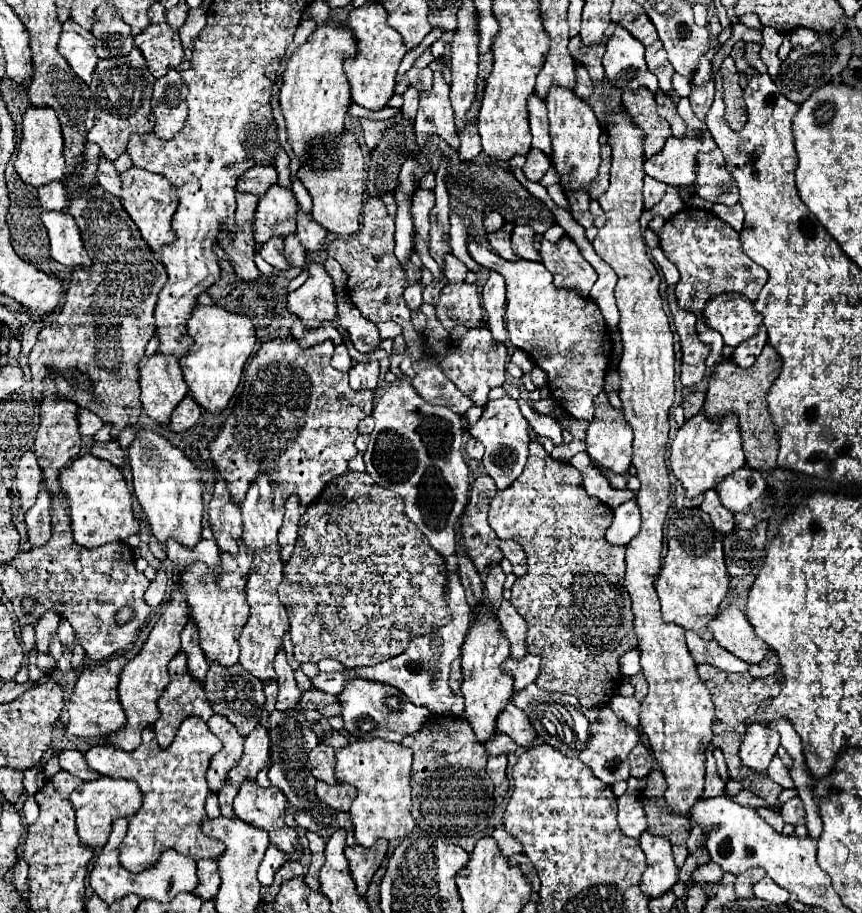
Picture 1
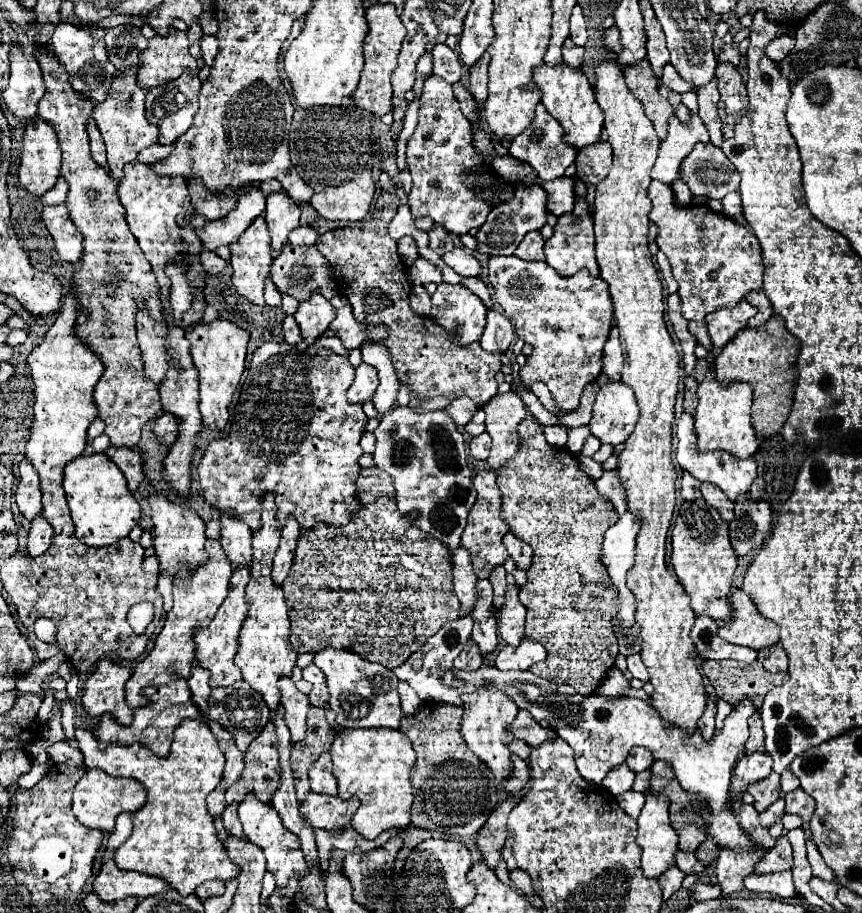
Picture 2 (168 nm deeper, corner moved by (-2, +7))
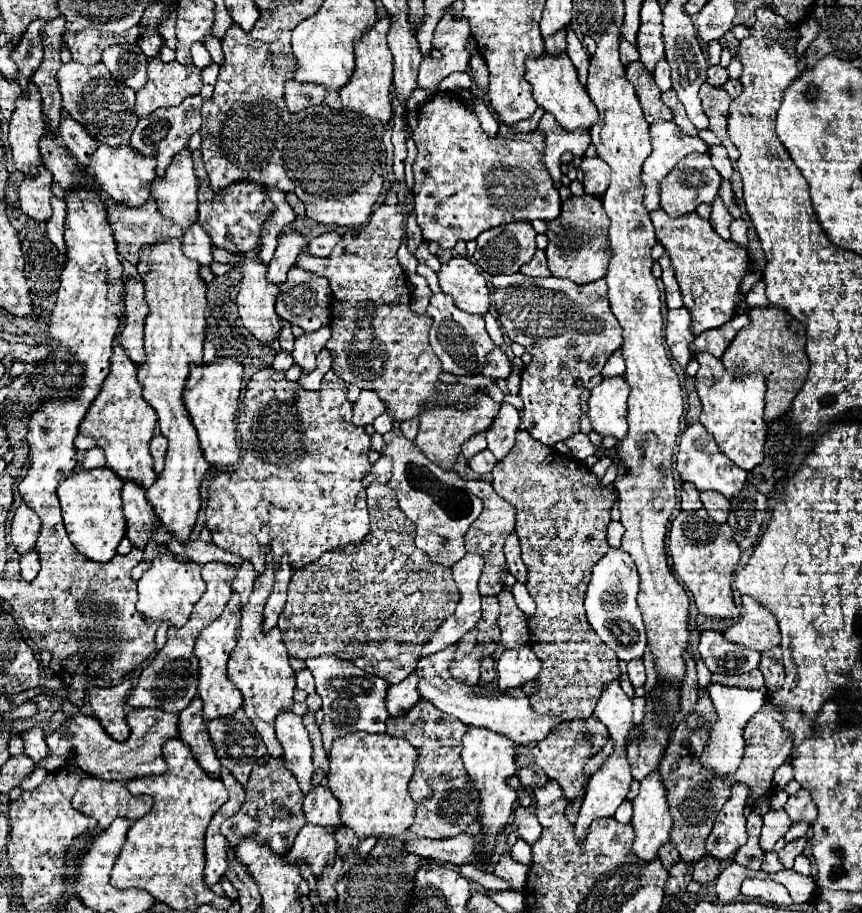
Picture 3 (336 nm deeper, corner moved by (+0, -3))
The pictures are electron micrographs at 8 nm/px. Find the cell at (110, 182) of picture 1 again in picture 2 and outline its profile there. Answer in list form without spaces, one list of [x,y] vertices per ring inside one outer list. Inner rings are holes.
[[[90,117],[90,121],[88,121],[88,137],[90,137],[92,159],[94,159],[100,167],[108,169],[108,165],[106,165],[106,147],[104,147],[104,139],[102,139],[102,135],[100,135],[100,131],[98,131],[98,127],[96,127],[96,123],[94,123],[92,117]]]

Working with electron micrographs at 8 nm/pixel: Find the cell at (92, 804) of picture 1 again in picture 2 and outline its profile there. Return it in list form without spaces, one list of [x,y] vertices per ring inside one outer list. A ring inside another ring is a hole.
[[[88,769],[84,777],[76,783],[72,795],[72,811],[78,821],[90,829],[100,829],[104,833],[114,831],[114,821],[120,813],[134,813],[146,803],[146,789],[136,779],[112,777],[100,769]]]

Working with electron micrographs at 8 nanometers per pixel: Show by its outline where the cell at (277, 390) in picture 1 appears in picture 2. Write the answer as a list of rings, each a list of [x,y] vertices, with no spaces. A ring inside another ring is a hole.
[[[268,341],[264,345],[260,345],[254,353],[252,353],[252,361],[248,371],[244,373],[244,383],[242,383],[242,391],[238,397],[238,403],[234,405],[234,413],[230,419],[230,433],[222,439],[214,439],[208,447],[206,453],[198,465],[198,475],[200,475],[200,485],[204,491],[204,497],[210,505],[214,505],[218,511],[228,511],[228,515],[236,515],[238,519],[244,519],[248,523],[248,527],[252,527],[252,531],[256,531],[256,527],[260,527],[260,495],[264,495],[264,491],[272,491],[276,495],[276,503],[278,503],[278,517],[280,523],[284,523],[284,519],[288,515],[294,515],[300,523],[302,529],[310,529],[314,527],[318,521],[328,523],[328,525],[344,525],[350,519],[350,513],[356,509],[356,475],[360,471],[358,465],[358,457],[364,453],[360,447],[360,437],[364,433],[364,423],[366,423],[366,415],[362,411],[360,403],[348,403],[346,399],[346,391],[352,385],[355,376],[355,369],[346,357],[342,357],[336,353],[330,353],[326,349],[320,349],[314,357],[302,353],[296,349],[296,345],[290,345],[286,341],[276,343],[276,341]]]

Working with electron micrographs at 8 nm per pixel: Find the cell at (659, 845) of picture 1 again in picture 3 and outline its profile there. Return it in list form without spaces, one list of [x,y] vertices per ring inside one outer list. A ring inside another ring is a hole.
[[[652,771],[640,781],[640,791],[632,801],[632,809],[632,827],[636,831],[634,853],[644,861],[654,861],[658,857],[658,849],[670,841],[672,829],[666,789],[658,771]]]

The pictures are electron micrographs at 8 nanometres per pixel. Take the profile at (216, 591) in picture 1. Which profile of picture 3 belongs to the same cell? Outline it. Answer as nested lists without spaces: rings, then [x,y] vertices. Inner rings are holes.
[[[234,593],[224,609],[224,613],[212,621],[202,635],[196,641],[196,657],[200,659],[200,679],[198,679],[198,697],[204,701],[204,719],[222,719],[232,717],[242,707],[242,695],[232,685],[232,681],[226,677],[226,663],[228,655],[234,649],[236,643],[236,629],[240,621],[240,609],[238,609],[238,593]]]

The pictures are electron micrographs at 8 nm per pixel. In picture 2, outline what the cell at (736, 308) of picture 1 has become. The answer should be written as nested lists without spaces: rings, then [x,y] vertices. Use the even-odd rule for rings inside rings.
[[[744,301],[744,303],[738,303],[736,307],[732,307],[732,309],[724,307],[720,311],[714,311],[712,315],[708,315],[706,327],[708,327],[710,339],[712,339],[712,347],[722,349],[724,345],[728,345],[730,339],[734,339],[736,333],[740,329],[744,329],[748,319],[754,317],[756,313],[758,313],[758,307]]]

